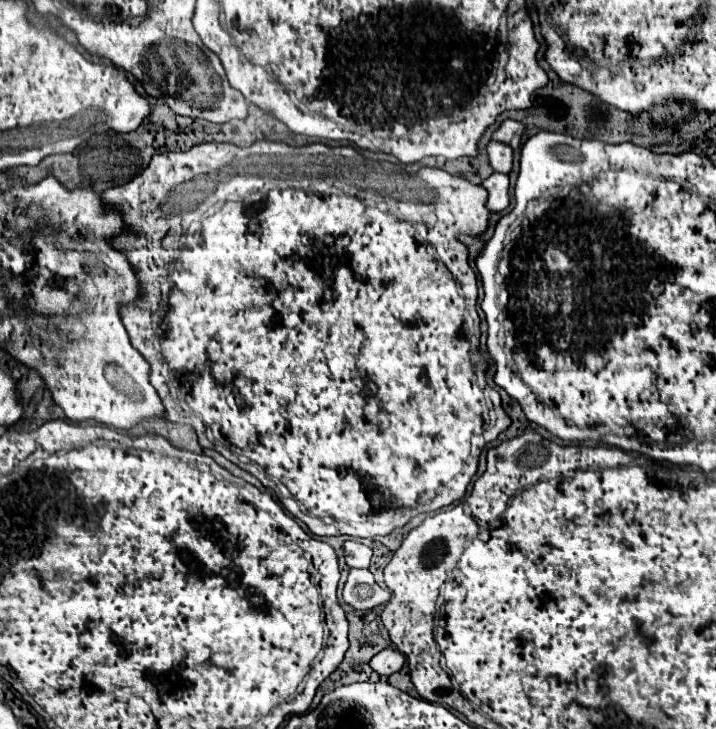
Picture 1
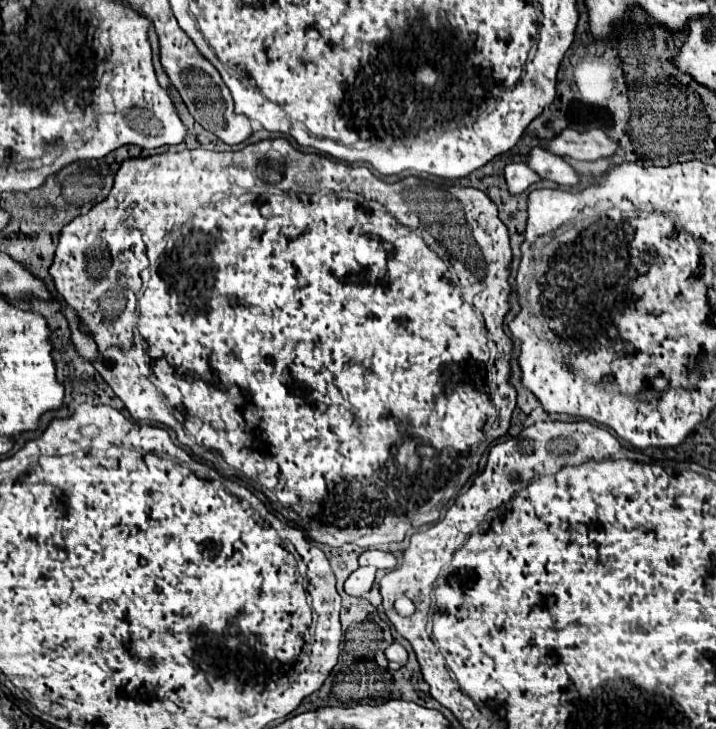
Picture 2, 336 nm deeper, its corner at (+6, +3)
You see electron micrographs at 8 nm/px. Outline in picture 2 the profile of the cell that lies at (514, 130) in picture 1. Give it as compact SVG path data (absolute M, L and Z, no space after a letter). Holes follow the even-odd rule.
M565 129L553 141L543 141L543 147L553 151L561 157L595 161L595 159L609 159L619 151L619 145L607 137L601 129L591 129L587 133L577 133L573 129Z

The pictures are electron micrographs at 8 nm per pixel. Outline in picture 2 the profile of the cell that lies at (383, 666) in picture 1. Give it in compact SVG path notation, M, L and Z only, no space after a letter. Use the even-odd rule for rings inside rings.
M391 643L387 649L385 649L385 655L389 661L395 661L399 665L405 665L407 663L407 651L405 647L401 647L399 643Z

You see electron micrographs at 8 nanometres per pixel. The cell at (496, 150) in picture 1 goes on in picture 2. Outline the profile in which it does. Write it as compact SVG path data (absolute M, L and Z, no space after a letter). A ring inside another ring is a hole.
M535 147L529 153L529 167L535 169L543 179L551 179L559 185L567 185L567 187L575 187L579 185L579 173L559 155Z

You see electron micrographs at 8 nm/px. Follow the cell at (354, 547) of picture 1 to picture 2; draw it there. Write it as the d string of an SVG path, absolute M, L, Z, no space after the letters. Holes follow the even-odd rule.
M367 549L359 557L359 565L373 565L373 567L379 567L379 569L393 569L397 565L397 557L391 551Z

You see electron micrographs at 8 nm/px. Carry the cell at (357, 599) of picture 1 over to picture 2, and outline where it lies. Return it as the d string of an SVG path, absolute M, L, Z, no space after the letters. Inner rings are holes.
M359 567L347 581L345 581L345 593L353 597L365 597L373 585L375 579L375 567Z

